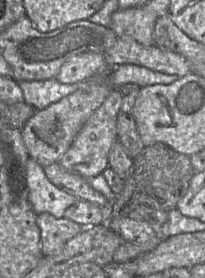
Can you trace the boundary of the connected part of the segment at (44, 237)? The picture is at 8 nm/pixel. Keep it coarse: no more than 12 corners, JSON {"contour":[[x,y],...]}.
{"contour":[[36,215],[43,256],[58,254],[83,227],[65,217]]}

